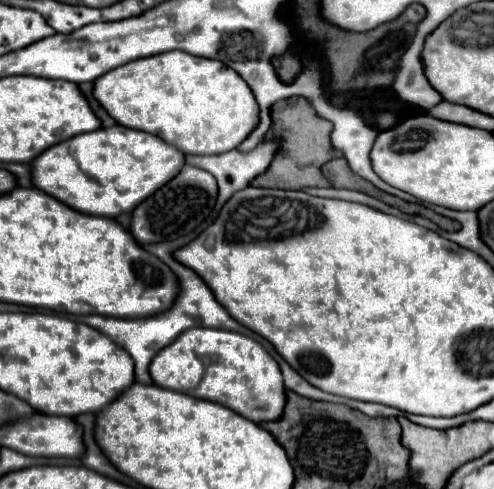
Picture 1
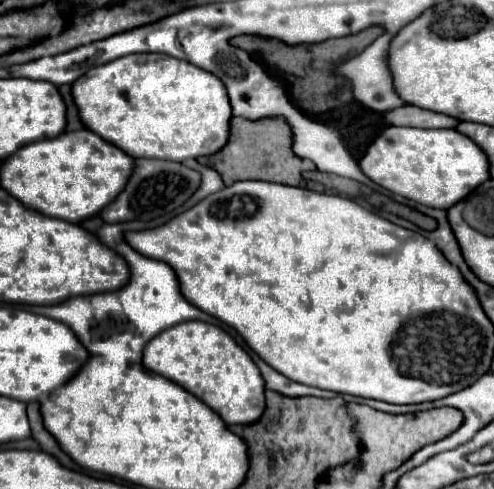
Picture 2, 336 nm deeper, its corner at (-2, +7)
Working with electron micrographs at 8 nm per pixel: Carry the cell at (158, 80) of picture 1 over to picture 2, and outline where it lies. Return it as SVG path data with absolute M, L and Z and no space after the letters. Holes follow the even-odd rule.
M128 55L98 65L74 81L72 97L84 127L132 159L196 159L220 151L228 141L232 109L222 81L168 55Z

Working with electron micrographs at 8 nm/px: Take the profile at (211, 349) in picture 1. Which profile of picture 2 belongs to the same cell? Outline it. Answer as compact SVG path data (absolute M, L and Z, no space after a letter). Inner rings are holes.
M186 321L154 337L144 349L144 367L178 383L206 403L226 425L258 421L264 403L264 379L250 355L220 327L204 321Z

